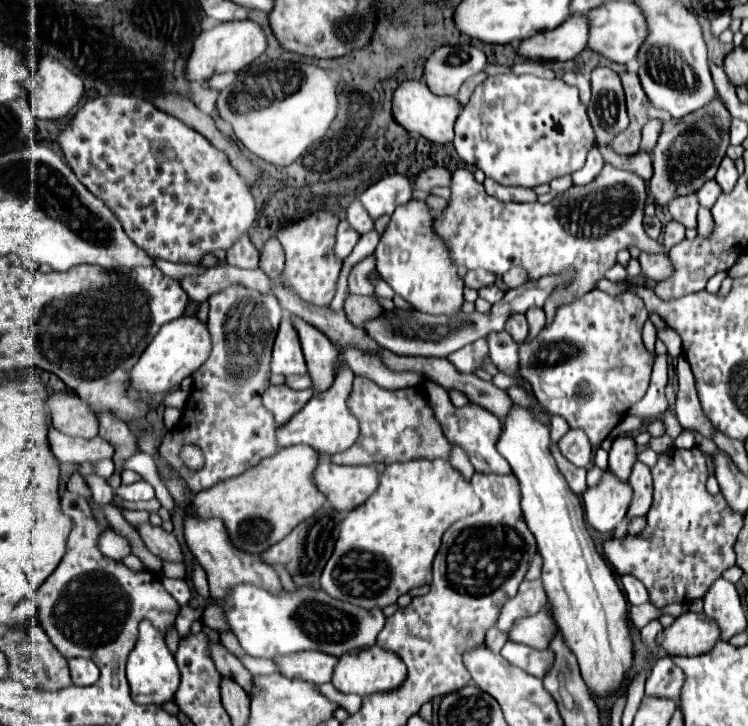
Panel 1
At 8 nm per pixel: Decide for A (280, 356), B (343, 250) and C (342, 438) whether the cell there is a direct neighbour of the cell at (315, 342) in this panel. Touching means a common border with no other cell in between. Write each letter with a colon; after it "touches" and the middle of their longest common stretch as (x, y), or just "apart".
A: touches (299, 342)
B: apart
C: touches (330, 386)

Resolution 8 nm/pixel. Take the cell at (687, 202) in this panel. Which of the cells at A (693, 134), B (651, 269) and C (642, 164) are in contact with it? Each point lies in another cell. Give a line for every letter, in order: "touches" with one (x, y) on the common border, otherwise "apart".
A: touches (680, 196)
B: apart
C: apart

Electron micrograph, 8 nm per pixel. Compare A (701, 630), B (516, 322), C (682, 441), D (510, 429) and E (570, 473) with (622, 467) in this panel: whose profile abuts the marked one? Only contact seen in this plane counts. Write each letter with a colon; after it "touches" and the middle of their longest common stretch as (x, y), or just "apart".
A: apart
B: apart
C: apart
D: apart
E: apart

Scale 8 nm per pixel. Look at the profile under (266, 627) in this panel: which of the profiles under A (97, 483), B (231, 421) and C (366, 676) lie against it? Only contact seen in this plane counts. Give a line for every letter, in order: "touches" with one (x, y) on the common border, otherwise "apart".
A: apart
B: apart
C: touches (357, 649)

